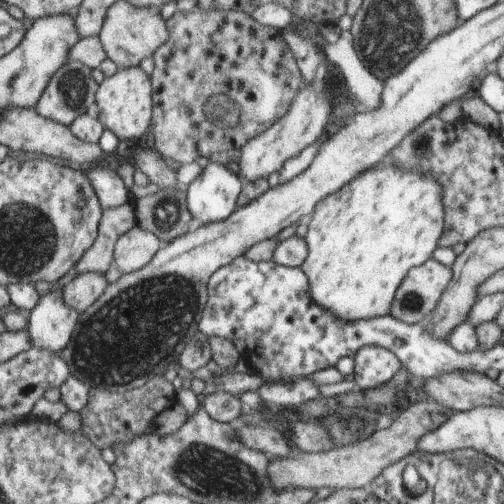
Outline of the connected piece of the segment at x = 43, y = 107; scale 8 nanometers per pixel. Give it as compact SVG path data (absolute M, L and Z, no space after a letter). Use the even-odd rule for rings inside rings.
M68 61L64 64L52 76L46 90L39 98L39 102L34 106L37 113L44 118L68 126L80 115L92 113L96 104L95 96L99 89L98 82L92 77L92 70L89 66L78 61Z

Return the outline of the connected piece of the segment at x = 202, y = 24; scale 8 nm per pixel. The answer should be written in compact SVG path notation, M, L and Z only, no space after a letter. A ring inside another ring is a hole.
M196 8L191 11L177 10L168 20L167 28L170 30L170 38L159 51L153 56L155 61L154 74L152 82L154 88L155 99L155 118L154 118L154 138L155 148L168 160L179 161L180 164L196 164L196 160L204 160L209 156L220 156L220 152L232 152L233 148L241 149L247 142L254 139L260 133L266 132L272 124L282 119L294 104L299 90L304 88L304 74L298 68L298 62L290 50L290 46L284 40L284 29L274 27L265 27L260 24L252 15L244 11L230 10L212 10L202 11Z

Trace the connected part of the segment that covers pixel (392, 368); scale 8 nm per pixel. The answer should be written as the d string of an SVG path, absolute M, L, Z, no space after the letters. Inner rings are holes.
M370 345L354 356L354 380L360 389L375 389L390 382L400 370L400 359L384 347Z

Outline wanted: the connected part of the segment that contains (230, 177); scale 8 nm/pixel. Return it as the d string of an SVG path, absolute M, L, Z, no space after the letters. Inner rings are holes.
M209 161L202 173L185 186L191 216L199 218L202 225L230 218L242 190L240 179L224 164Z

